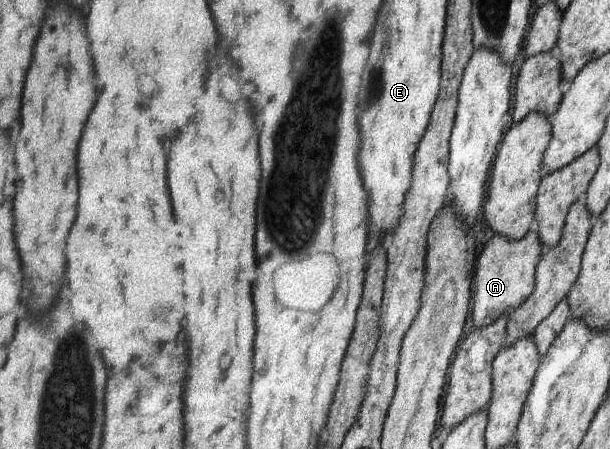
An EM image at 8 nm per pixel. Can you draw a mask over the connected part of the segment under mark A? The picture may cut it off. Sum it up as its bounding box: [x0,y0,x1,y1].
[470,227,544,329]

